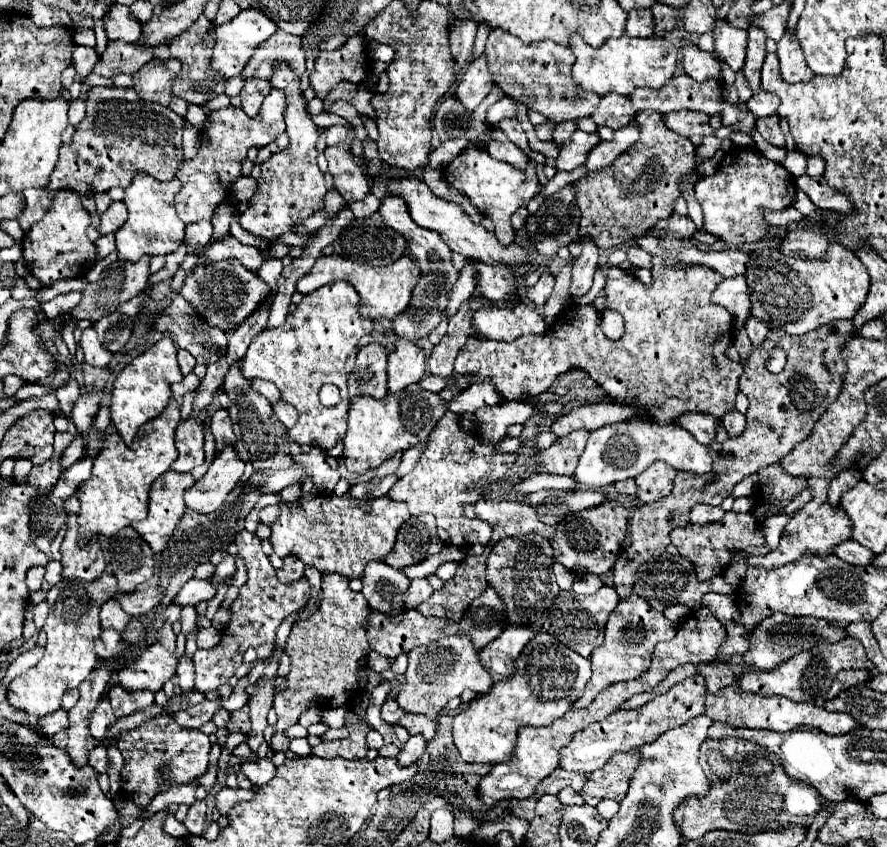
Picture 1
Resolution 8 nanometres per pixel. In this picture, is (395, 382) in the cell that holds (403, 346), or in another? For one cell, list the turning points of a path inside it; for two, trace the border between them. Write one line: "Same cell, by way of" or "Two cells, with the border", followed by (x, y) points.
Same cell, by way of (397, 382)

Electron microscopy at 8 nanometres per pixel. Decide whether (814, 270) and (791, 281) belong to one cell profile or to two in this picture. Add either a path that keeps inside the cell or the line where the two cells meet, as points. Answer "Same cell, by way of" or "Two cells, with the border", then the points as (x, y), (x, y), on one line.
Same cell, by way of (802, 278)

